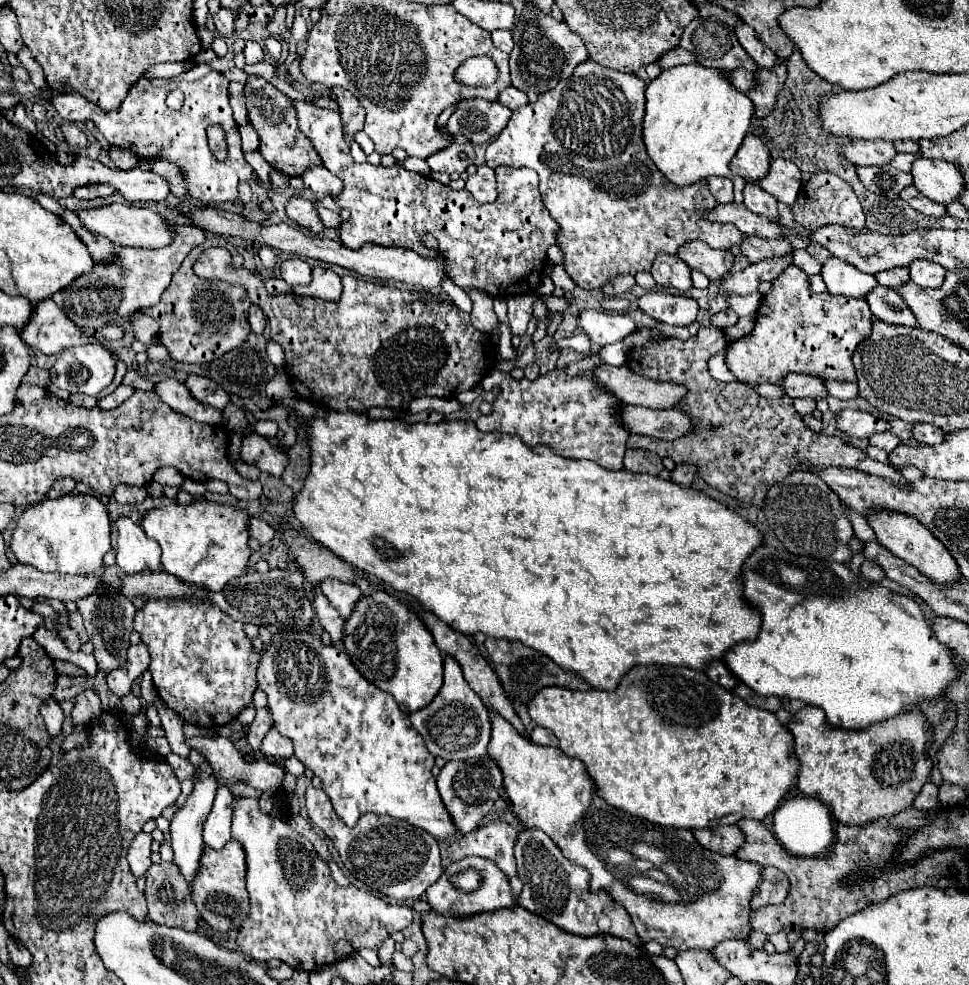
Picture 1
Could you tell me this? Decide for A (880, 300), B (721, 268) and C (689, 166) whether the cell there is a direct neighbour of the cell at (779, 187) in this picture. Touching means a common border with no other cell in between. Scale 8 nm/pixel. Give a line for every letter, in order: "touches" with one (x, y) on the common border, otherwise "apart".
A: apart
B: apart
C: apart

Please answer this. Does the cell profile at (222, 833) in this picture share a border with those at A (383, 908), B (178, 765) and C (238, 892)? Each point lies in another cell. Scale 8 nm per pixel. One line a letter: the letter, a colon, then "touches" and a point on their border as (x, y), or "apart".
A: touches (231, 819)
B: apart
C: touches (218, 849)

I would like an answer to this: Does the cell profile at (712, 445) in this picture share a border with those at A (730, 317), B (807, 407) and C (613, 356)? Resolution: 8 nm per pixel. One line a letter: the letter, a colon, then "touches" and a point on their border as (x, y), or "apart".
A: touches (715, 327)
B: touches (796, 409)
C: touches (626, 357)

